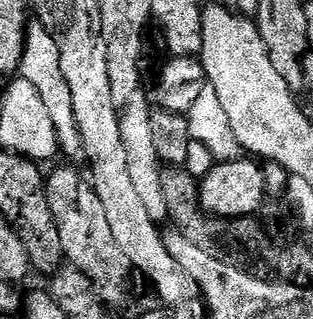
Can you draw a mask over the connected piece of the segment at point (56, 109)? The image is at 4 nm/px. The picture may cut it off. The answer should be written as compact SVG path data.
M31 22L27 25L27 37L18 75L34 86L42 101L45 102L50 119L56 126L59 152L71 159L68 161L82 161L84 159L83 143L81 142L81 134L77 130L77 117L73 115L73 94L69 94L69 82L65 82L65 74L61 74L61 54L57 50L57 42L53 42L49 30L45 30L43 24Z

